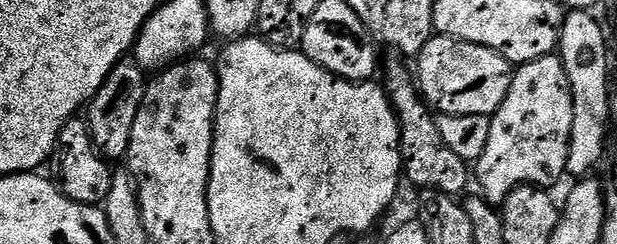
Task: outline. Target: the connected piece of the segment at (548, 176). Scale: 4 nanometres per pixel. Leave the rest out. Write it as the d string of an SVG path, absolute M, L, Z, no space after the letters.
M560 55L520 65L513 73L507 98L491 117L487 150L475 161L475 184L481 187L480 195L490 204L501 206L524 184L549 190L552 184L566 179L572 121L573 95Z

